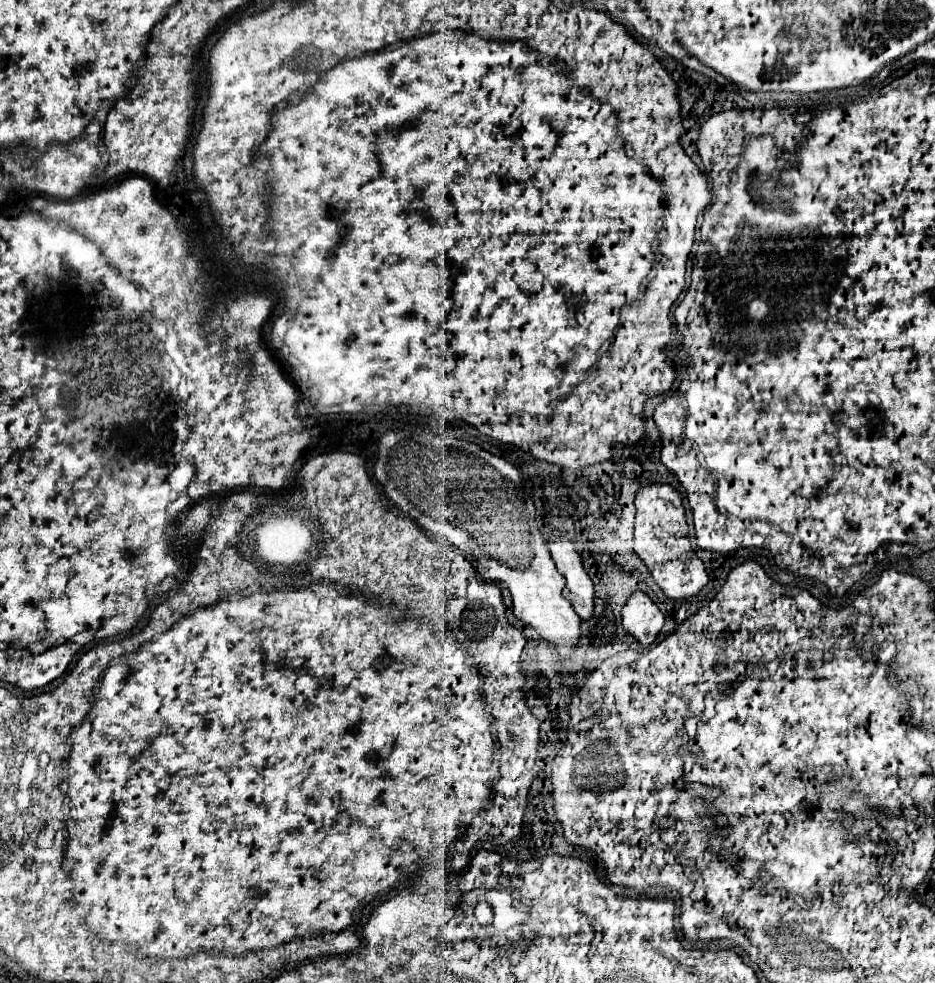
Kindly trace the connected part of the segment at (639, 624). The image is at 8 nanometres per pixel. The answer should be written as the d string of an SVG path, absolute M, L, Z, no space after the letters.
M635 591L629 595L623 607L623 629L625 633L637 637L643 647L655 643L657 635L661 633L665 623L663 613L659 611L657 603L643 591Z

